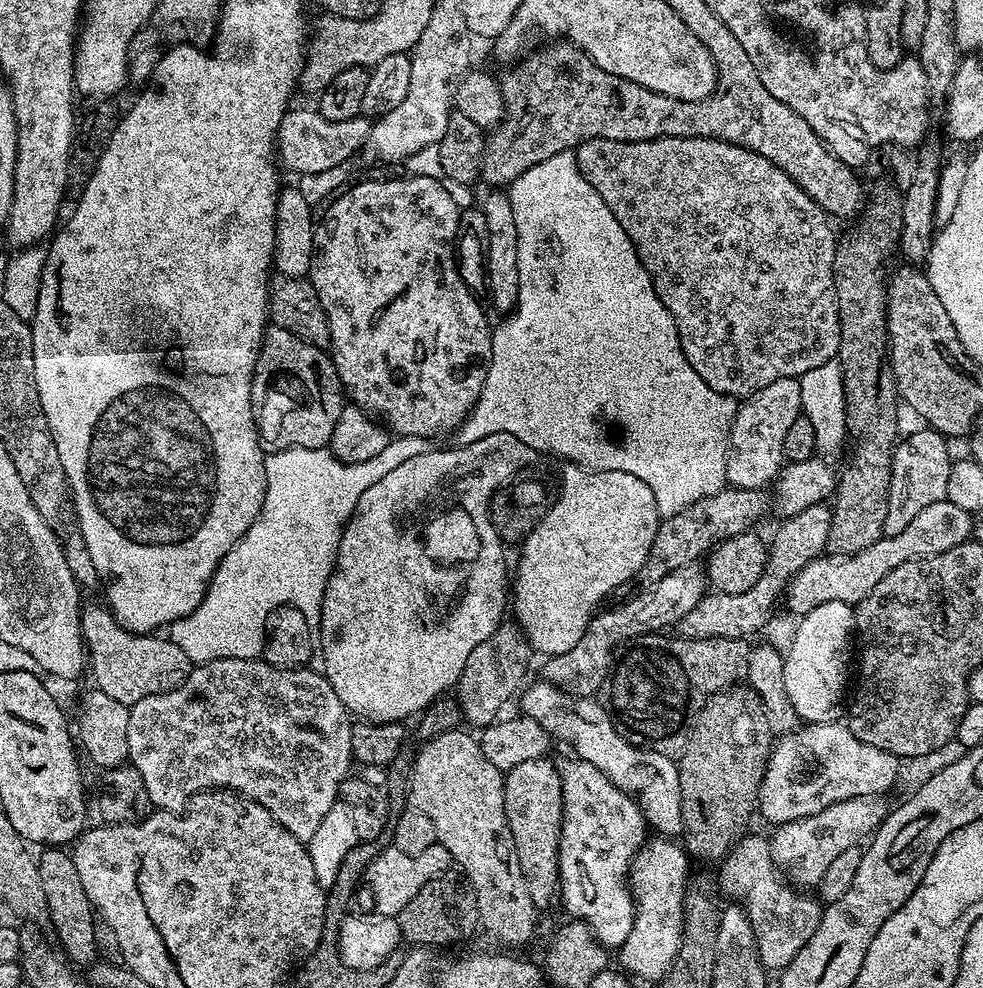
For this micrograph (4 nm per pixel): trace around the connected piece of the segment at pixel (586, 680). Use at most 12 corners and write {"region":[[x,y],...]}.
{"region":[[689,566],[597,611],[543,679],[569,696],[605,687],[619,644],[671,629],[706,594]]}

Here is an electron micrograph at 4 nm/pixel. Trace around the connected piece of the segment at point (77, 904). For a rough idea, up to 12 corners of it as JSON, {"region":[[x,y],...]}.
{"region":[[63,847],[36,861],[48,920],[73,965],[97,959],[97,917]]}

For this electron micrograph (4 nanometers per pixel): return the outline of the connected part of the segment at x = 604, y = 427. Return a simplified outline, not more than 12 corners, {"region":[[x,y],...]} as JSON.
{"region":[[575,151],[507,194],[518,302],[454,433],[726,486],[706,386]]}

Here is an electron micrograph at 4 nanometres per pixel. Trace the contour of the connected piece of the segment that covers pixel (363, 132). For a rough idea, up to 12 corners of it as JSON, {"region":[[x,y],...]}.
{"region":[[293,107],[275,155],[306,174],[344,168],[363,149],[373,121],[330,122]]}

